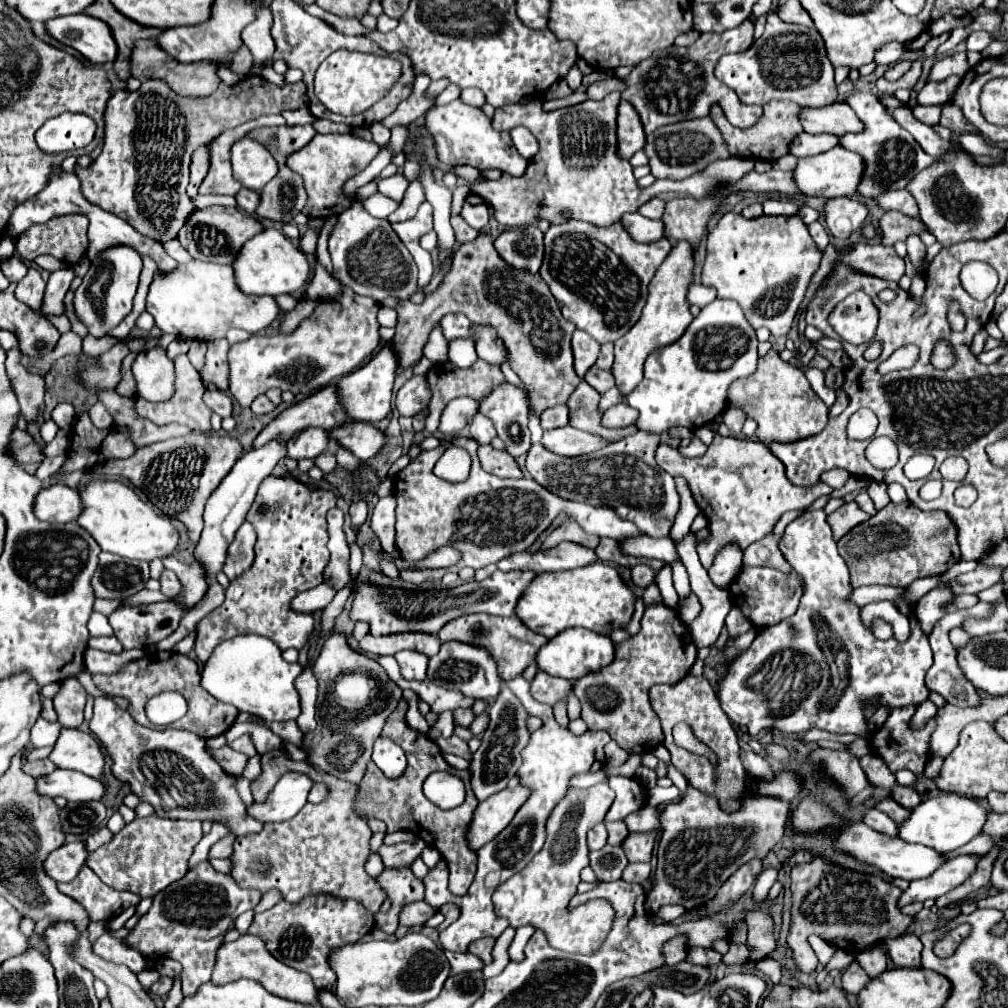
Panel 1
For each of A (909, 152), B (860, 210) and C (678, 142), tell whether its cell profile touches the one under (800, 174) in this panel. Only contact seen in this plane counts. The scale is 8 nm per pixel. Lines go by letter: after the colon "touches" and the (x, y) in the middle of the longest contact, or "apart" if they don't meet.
A: touches (862, 161)
B: touches (841, 195)
C: apart

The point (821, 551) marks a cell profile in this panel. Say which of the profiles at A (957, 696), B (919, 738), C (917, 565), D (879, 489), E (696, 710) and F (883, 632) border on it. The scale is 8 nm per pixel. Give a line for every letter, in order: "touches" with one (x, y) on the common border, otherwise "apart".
A: touches (931, 665)
B: touches (903, 707)
C: touches (845, 564)
D: apart
E: touches (723, 711)
F: touches (876, 636)

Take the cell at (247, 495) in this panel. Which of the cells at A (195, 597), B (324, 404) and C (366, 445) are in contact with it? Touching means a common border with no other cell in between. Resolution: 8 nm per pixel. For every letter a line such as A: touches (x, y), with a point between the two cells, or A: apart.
A: touches (202, 567)
B: touches (267, 443)
C: apart

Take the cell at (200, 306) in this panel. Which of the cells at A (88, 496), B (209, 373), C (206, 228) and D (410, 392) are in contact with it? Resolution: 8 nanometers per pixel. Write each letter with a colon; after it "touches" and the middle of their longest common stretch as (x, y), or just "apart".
A: apart
B: touches (216, 339)
C: touches (211, 261)
D: apart

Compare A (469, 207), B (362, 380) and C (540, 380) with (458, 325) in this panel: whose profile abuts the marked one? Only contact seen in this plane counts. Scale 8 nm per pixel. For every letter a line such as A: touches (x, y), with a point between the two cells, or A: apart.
A: apart
B: apart
C: touches (455, 313)

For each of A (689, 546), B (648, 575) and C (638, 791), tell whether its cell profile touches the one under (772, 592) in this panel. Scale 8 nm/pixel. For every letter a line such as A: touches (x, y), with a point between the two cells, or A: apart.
A: touches (729, 596)
B: apart
C: apart

